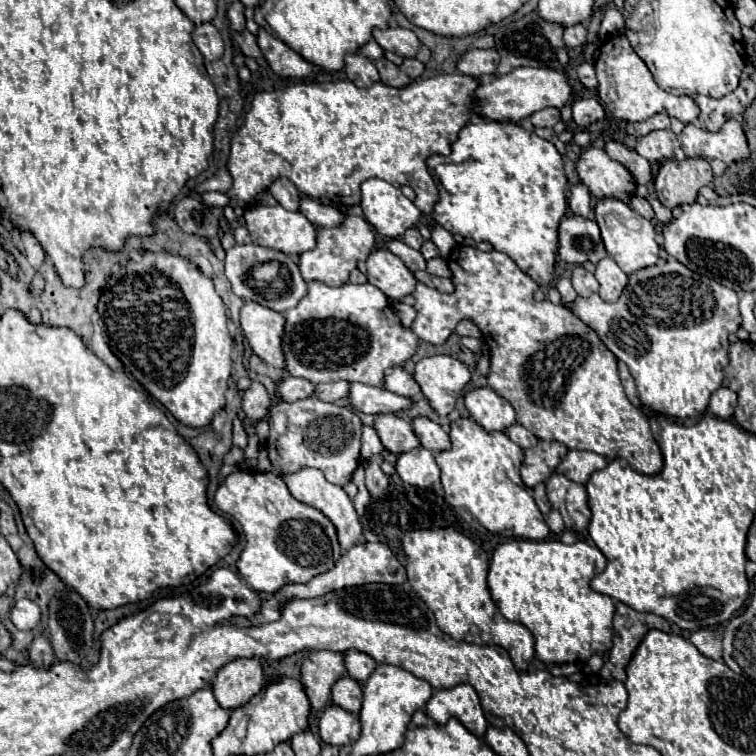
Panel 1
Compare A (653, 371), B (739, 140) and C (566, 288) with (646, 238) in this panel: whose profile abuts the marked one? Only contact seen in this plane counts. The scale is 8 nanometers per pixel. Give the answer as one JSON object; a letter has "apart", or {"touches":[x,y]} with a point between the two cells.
{"A":{"touches":[645,267]},"B":"apart","C":"apart"}

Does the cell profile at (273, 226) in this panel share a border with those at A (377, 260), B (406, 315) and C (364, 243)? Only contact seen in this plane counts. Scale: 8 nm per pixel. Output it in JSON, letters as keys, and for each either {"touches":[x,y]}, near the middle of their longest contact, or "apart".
{"A":"apart","B":"apart","C":{"touches":[312,248]}}

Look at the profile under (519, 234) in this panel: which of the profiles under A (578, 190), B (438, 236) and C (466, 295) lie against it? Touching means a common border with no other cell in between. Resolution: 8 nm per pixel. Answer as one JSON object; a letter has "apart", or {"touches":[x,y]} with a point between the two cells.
{"A":{"touches":[567,201]},"B":{"touches":[443,227]},"C":{"touches":[517,266]}}

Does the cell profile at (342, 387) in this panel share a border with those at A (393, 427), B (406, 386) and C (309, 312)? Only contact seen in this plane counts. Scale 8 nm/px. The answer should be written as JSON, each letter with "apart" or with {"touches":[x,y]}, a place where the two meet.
{"A":"apart","B":"apart","C":{"touches":[334,381]}}

